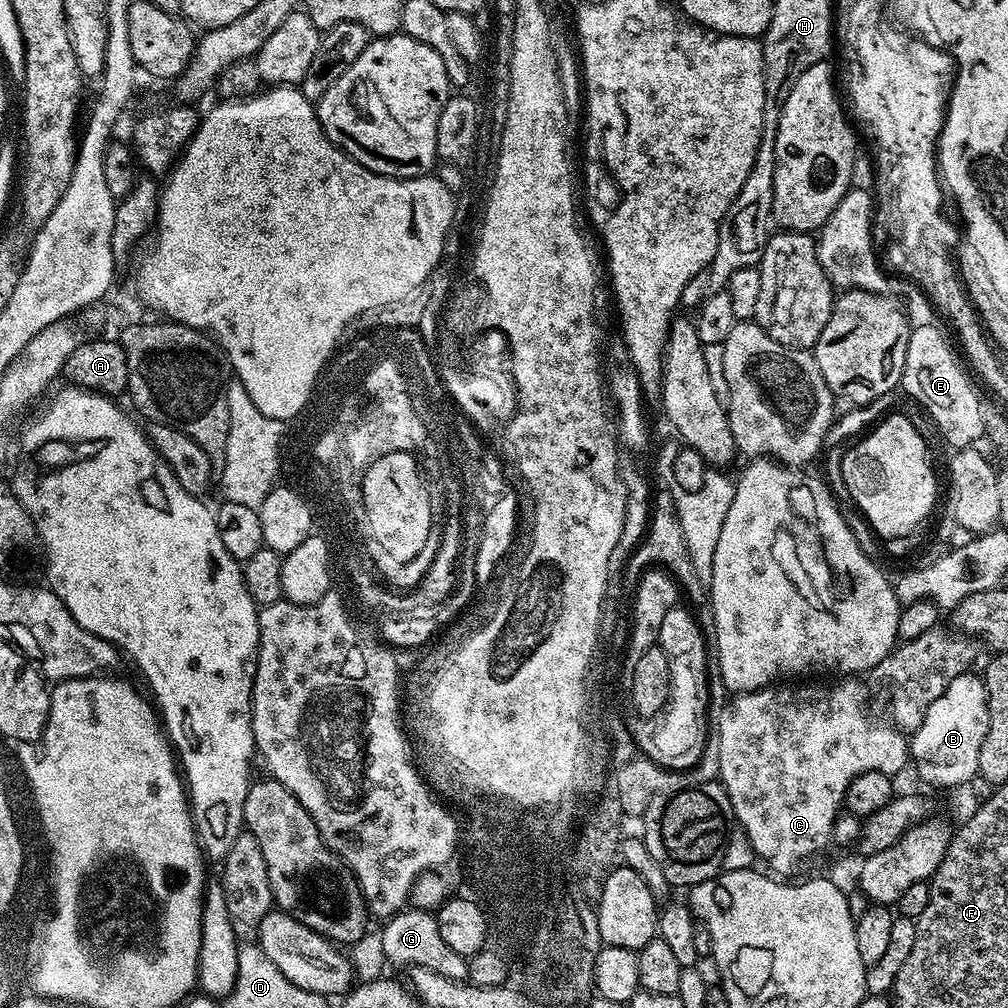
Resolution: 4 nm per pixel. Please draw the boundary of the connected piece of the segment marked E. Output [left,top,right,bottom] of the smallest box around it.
[902,324,986,450]

